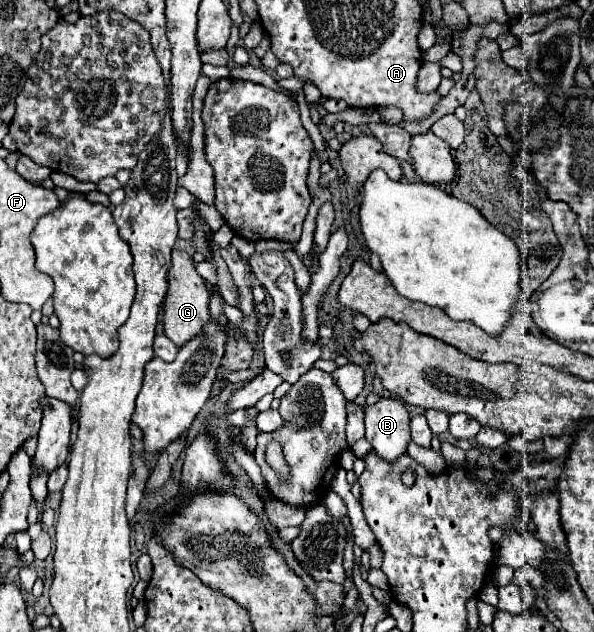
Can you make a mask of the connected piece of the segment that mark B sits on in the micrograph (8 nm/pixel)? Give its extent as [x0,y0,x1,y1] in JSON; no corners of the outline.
[365,399,411,463]

